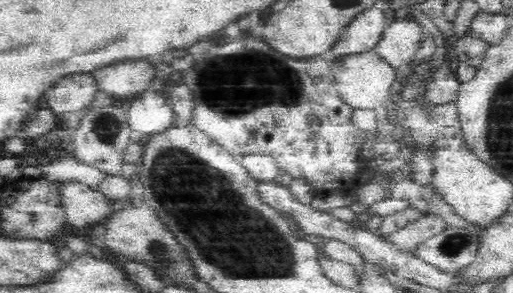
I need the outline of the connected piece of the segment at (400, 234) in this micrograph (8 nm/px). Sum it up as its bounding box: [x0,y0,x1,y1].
[388,214,448,251]

